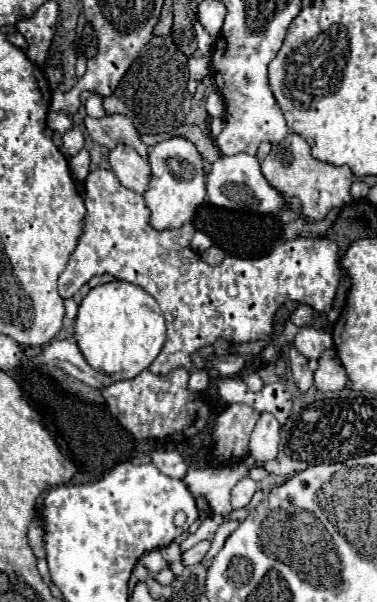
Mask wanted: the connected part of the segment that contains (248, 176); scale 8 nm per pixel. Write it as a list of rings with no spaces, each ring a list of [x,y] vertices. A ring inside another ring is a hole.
[[[237,153],[231,157],[221,157],[213,163],[211,173],[207,175],[207,195],[209,201],[217,207],[225,209],[247,209],[253,213],[283,213],[283,211],[301,211],[301,203],[297,197],[283,197],[281,191],[277,191],[261,173],[259,169],[259,159],[249,153]]]

